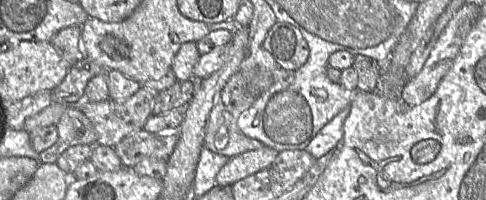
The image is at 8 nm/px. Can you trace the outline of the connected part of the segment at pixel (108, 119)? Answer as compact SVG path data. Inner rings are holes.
M141 87L124 102L84 100L78 106L92 122L97 133L97 144L114 147L125 137L143 130L152 115L156 94Z

